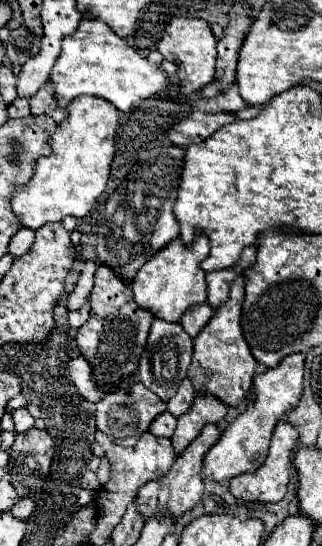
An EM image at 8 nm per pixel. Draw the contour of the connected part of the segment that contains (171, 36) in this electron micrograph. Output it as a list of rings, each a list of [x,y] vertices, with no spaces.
[[[172,17],[165,26],[157,50],[165,56],[165,60],[179,60],[177,64],[177,76],[181,82],[181,92],[191,94],[195,90],[201,90],[205,84],[209,84],[215,78],[215,62],[217,62],[217,40],[213,36],[213,30],[209,22],[199,18]]]

